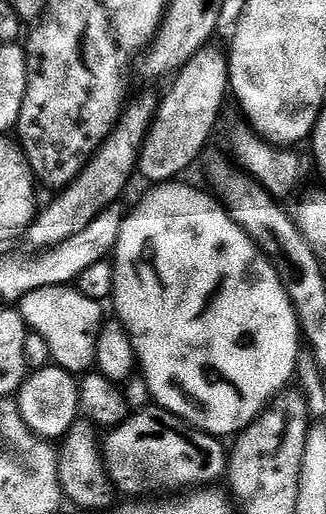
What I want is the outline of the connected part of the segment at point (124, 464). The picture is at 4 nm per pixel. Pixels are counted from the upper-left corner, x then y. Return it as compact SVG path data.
M149 407L136 415L134 413L129 415L126 420L113 427L107 433L109 434L107 437L103 437L100 447L105 462L106 475L110 478L111 485L119 493L124 492L130 495L127 496L130 498L148 498L163 494L174 494L183 491L185 488L214 484L218 482L216 480L225 477L228 470L226 454L214 452L206 458L205 454L190 439L175 429L175 426L178 426L177 417L160 407Z

